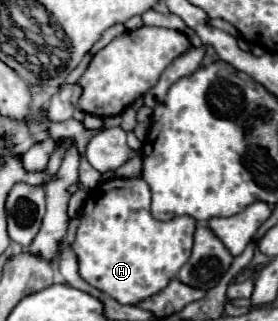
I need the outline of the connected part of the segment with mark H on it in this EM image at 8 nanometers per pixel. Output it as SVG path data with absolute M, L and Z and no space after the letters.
M141 177L103 181L91 191L77 239L71 245L79 261L81 279L125 305L135 305L161 291L177 277L193 247L195 219L183 215L171 221L155 221L149 213L149 203L149 185Z

